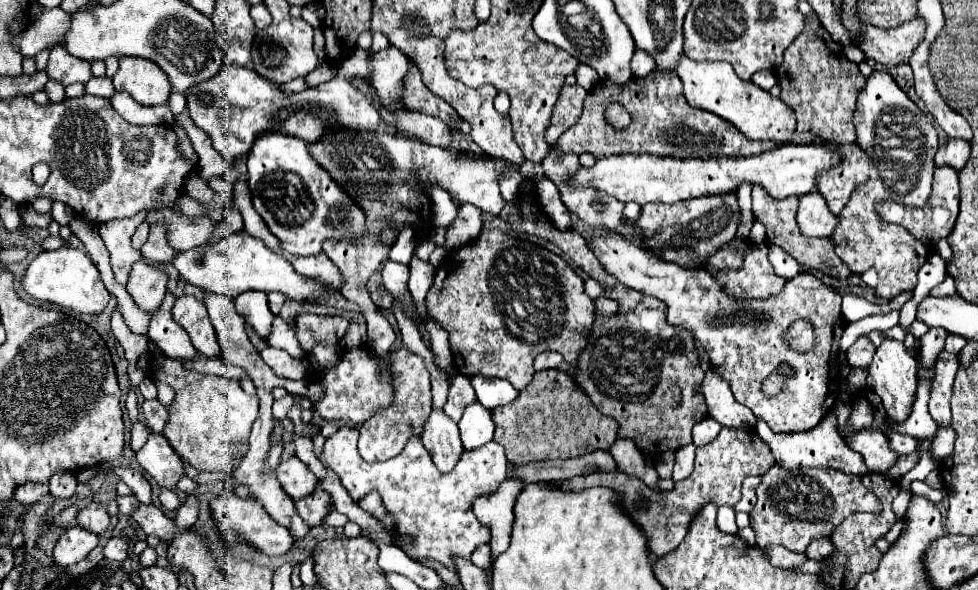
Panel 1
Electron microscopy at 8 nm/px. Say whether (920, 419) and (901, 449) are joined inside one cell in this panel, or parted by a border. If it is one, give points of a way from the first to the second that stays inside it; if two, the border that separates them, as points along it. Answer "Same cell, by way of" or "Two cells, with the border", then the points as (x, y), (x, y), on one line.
Two cells, with the border (889, 431), (908, 434), (912, 437), (916, 437), (916, 439), (919, 439), (921, 441)

